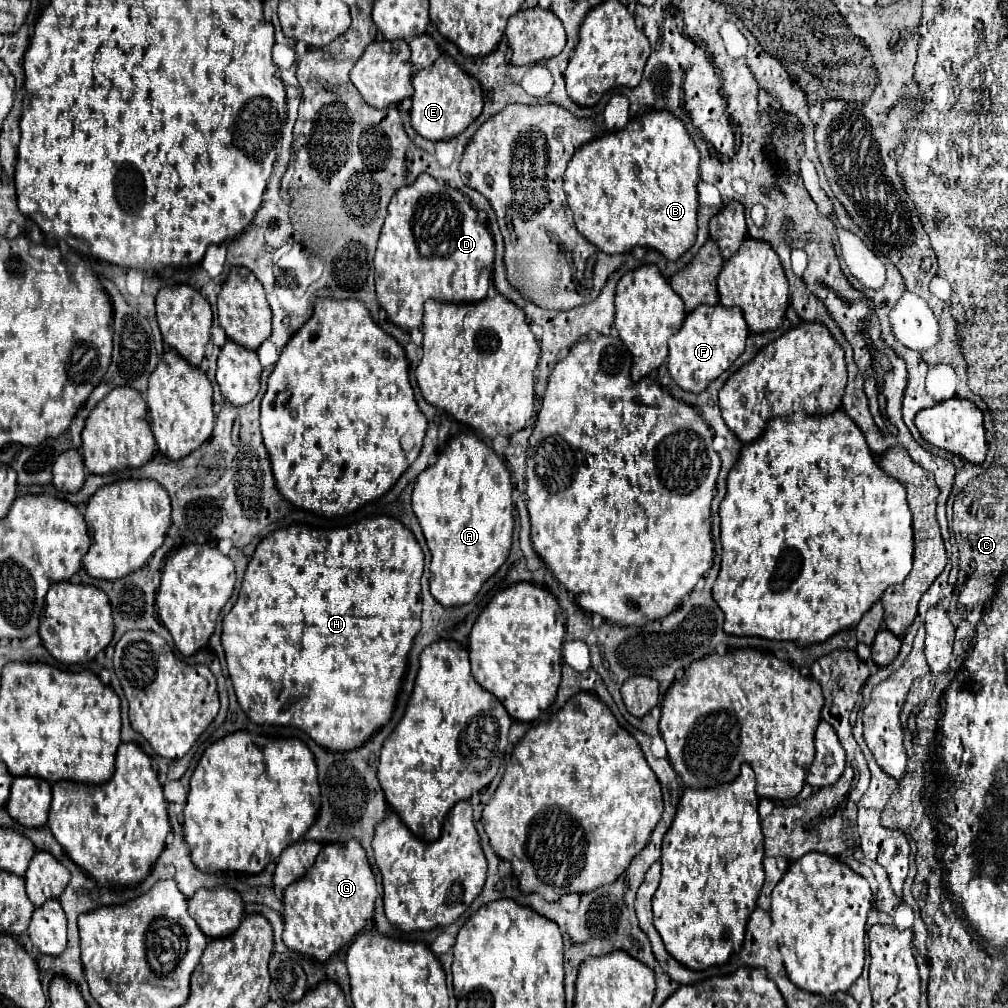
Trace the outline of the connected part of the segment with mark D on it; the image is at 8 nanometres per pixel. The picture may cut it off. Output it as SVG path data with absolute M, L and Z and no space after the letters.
M419 175L419 181L401 187L385 217L381 237L375 253L375 287L377 301L387 311L387 317L401 329L417 329L423 319L423 305L427 299L445 303L475 303L487 297L495 261L495 243L489 229L479 223L477 211L469 205L463 193L439 183L431 175Z

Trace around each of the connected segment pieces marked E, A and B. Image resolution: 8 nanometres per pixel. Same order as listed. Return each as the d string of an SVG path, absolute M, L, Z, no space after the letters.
M441 55L431 67L417 71L413 77L413 105L411 105L411 125L413 129L429 141L449 141L461 135L481 113L483 93L477 79L467 75L451 57Z
M461 433L447 443L447 447L439 453L439 459L433 467L427 467L423 475L417 477L413 487L413 511L419 519L423 535L427 539L427 547L433 555L431 561L431 595L443 607L457 607L471 603L479 593L483 583L505 563L511 549L511 533L513 533L513 483L511 473L505 461L485 445L473 433Z
M653 109L631 119L621 131L585 143L571 157L563 175L563 189L579 233L607 255L625 253L633 247L659 251L665 259L677 261L697 235L697 183L699 151L685 125L669 111Z

